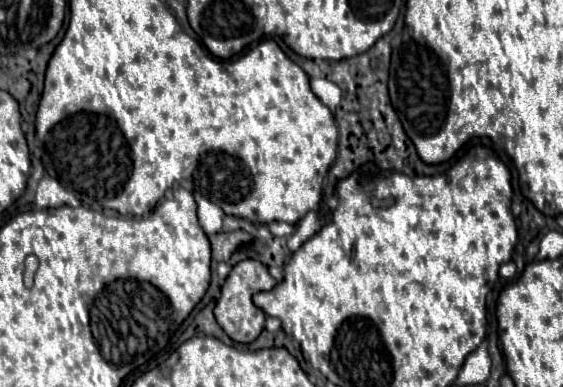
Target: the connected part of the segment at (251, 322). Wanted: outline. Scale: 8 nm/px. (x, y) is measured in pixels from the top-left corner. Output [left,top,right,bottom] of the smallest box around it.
[215,259,277,343]

